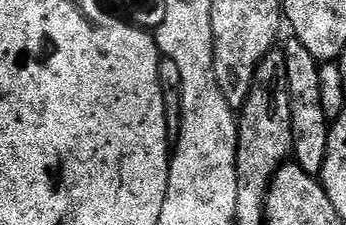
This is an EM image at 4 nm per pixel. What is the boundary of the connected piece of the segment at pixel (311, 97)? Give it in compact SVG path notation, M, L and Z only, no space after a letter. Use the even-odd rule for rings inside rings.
M288 39L289 42L282 49L285 54L285 70L287 71L287 85L289 86L289 94L291 95L291 121L293 122L293 134L295 135L295 146L293 149L294 163L301 166L301 170L305 170L310 176L318 177L323 171L323 163L325 162L325 150L327 149L327 130L329 127L329 115L323 109L323 80L319 77L320 61L313 58L313 54L309 54L309 50L305 50L305 46L301 46L301 42L297 39Z

